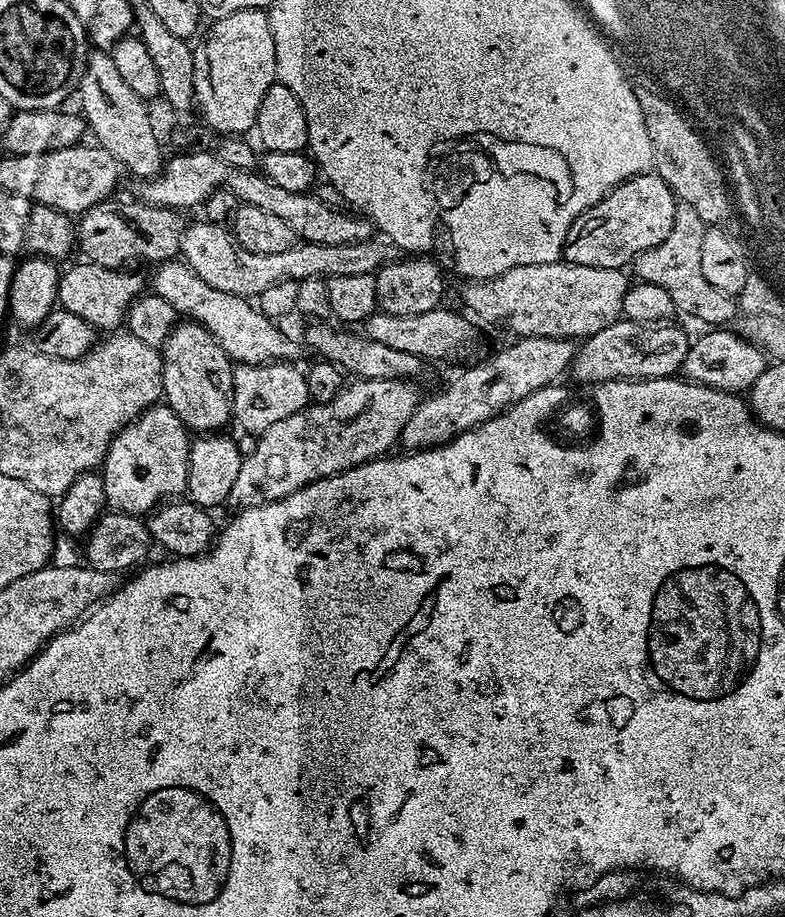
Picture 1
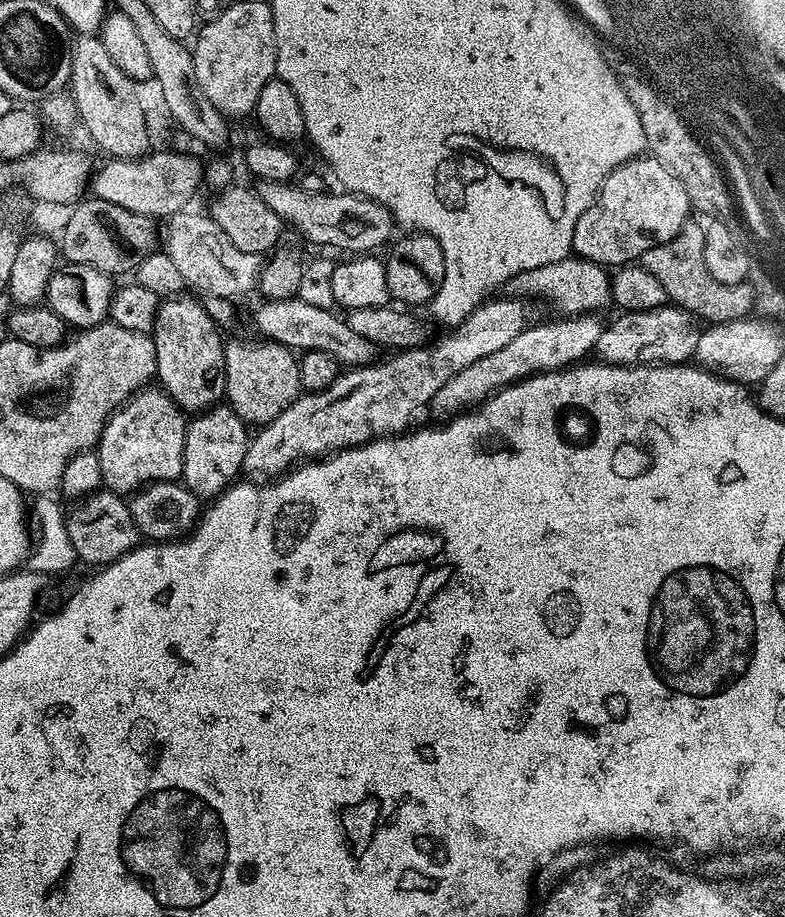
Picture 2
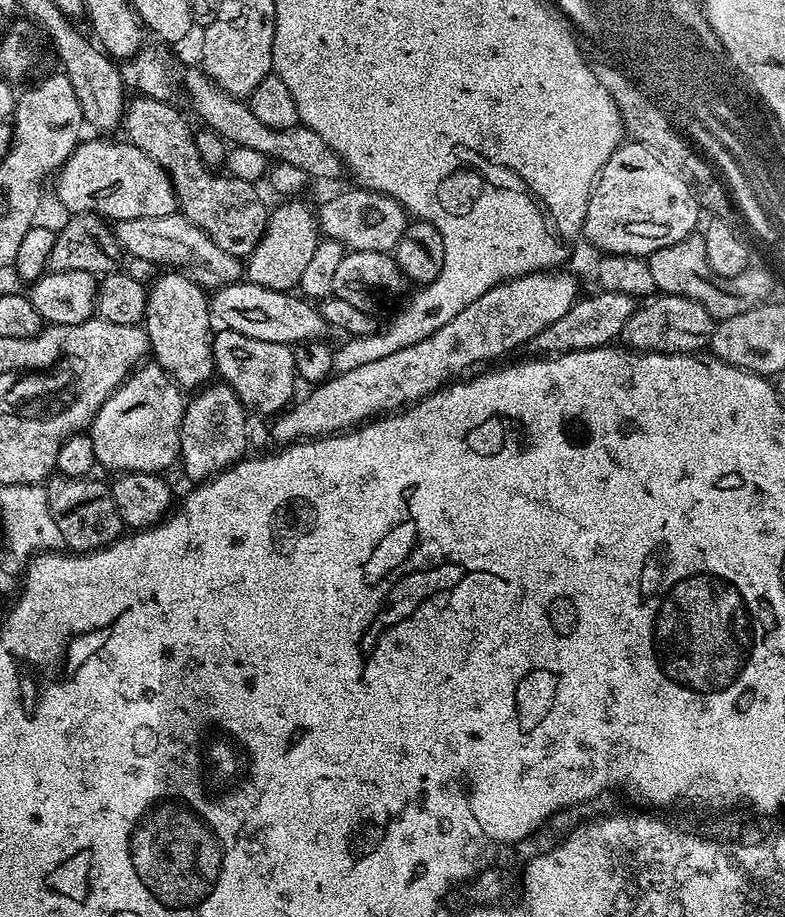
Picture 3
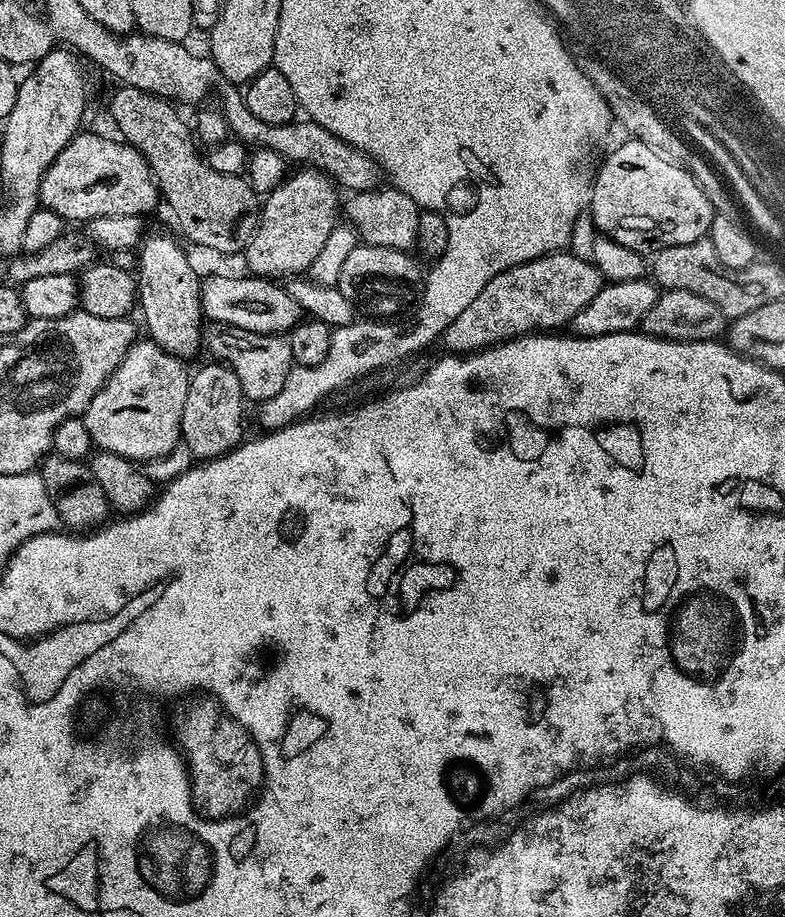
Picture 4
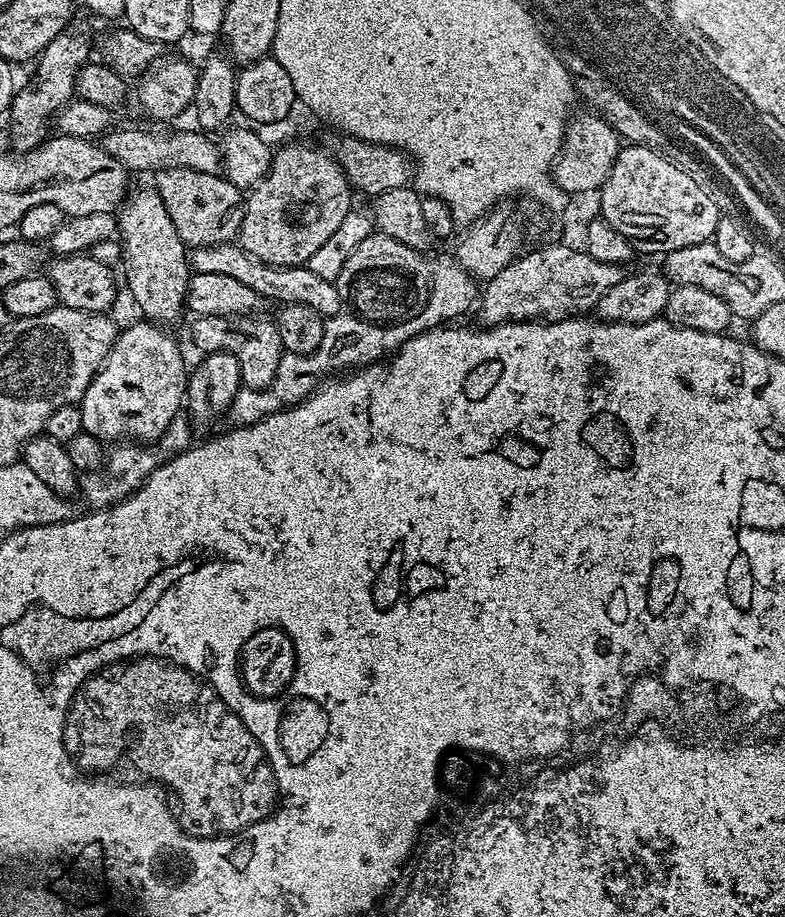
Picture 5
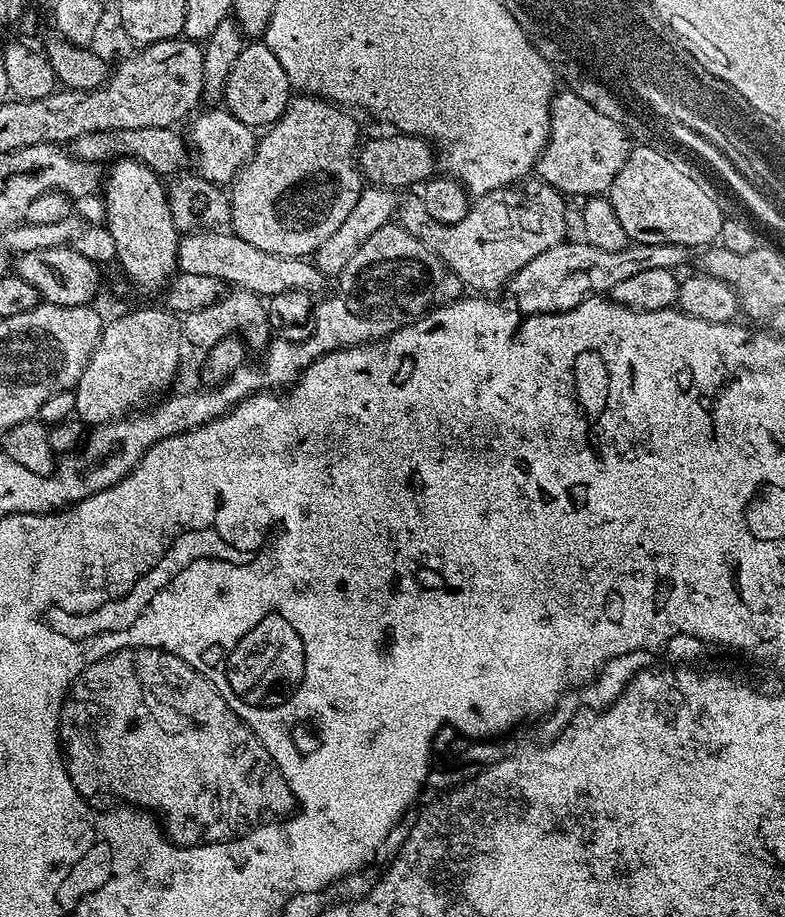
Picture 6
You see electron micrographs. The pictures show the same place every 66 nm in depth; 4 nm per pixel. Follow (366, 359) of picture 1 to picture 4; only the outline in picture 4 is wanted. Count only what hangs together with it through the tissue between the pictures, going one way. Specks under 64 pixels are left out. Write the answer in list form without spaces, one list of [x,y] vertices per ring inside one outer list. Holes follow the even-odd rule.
[[[228,274],[205,275],[200,283],[200,308],[207,321],[218,326],[244,329],[247,332],[266,333],[268,335],[281,335],[288,333],[303,319],[303,312],[298,302],[291,298],[285,287],[276,286],[275,281],[265,277],[254,277],[250,274],[244,276],[230,276]]]

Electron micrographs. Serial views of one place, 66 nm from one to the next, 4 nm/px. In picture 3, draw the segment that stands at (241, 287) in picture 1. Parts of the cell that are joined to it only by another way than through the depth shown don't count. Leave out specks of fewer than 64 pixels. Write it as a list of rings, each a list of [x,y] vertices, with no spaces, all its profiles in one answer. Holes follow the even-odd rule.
[[[177,210],[158,218],[134,218],[122,220],[115,225],[116,239],[128,256],[137,256],[152,261],[153,265],[171,265],[200,285],[205,290],[217,290],[228,284],[235,284],[242,276],[242,260],[231,256],[218,242],[214,242],[201,228],[194,226]],[[172,263],[172,264],[168,264]]]

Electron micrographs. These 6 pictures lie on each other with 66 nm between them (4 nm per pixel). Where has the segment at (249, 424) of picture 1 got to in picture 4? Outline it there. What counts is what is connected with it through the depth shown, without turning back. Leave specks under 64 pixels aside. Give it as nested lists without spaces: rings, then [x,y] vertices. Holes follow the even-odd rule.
[[[212,326],[206,332],[206,348],[213,352],[217,361],[228,365],[234,374],[238,374],[238,382],[242,382],[245,401],[259,402],[266,398],[274,398],[278,390],[286,383],[286,374],[294,366],[290,346],[283,335],[247,332],[244,329],[225,326]]]

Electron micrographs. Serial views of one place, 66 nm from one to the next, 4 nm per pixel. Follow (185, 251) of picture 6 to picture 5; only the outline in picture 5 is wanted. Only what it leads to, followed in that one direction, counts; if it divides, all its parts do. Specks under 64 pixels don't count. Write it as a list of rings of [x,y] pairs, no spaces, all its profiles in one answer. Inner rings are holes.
[[[239,243],[210,244],[205,248],[194,248],[190,252],[190,268],[193,273],[226,274],[227,277],[236,278],[244,286],[256,291],[265,301],[277,300],[277,305],[301,304],[316,310],[325,318],[336,316],[342,310],[342,301],[335,283],[314,274],[307,266],[274,266],[254,258],[245,252]]]

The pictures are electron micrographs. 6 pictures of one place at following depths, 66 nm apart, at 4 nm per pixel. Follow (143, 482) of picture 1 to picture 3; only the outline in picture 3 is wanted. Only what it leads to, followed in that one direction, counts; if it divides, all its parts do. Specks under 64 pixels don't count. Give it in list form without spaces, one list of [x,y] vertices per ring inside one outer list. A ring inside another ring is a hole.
[[[141,363],[116,387],[114,394],[102,402],[91,422],[90,435],[97,465],[101,469],[109,468],[112,474],[167,473],[167,468],[175,465],[180,458],[180,427],[185,403],[185,393],[162,365]]]

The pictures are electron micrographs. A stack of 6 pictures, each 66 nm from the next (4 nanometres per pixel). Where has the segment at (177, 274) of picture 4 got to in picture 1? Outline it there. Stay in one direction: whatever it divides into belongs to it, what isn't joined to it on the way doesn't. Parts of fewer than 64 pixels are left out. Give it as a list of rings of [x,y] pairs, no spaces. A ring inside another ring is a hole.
[[[185,319],[177,323],[172,333],[165,338],[162,355],[163,399],[174,410],[174,414],[178,414],[180,423],[196,434],[223,429],[220,427],[227,420],[233,419],[234,362],[228,357],[226,350],[218,346],[216,339],[201,324]]]

